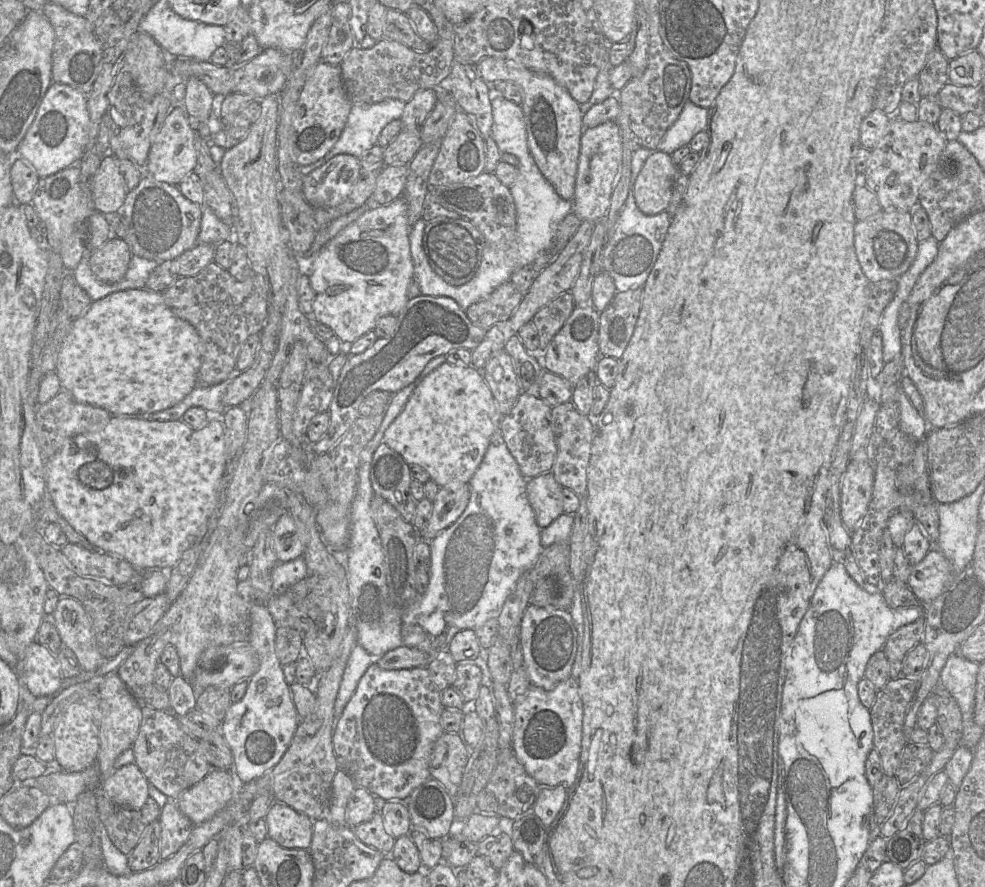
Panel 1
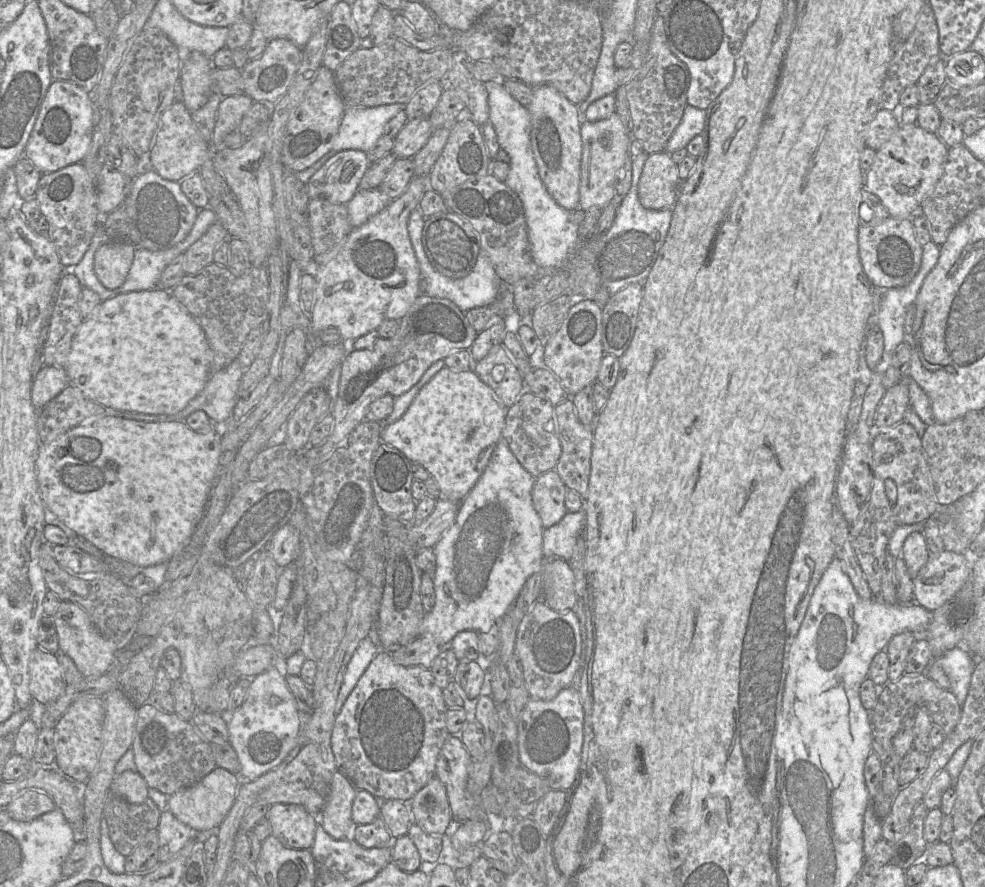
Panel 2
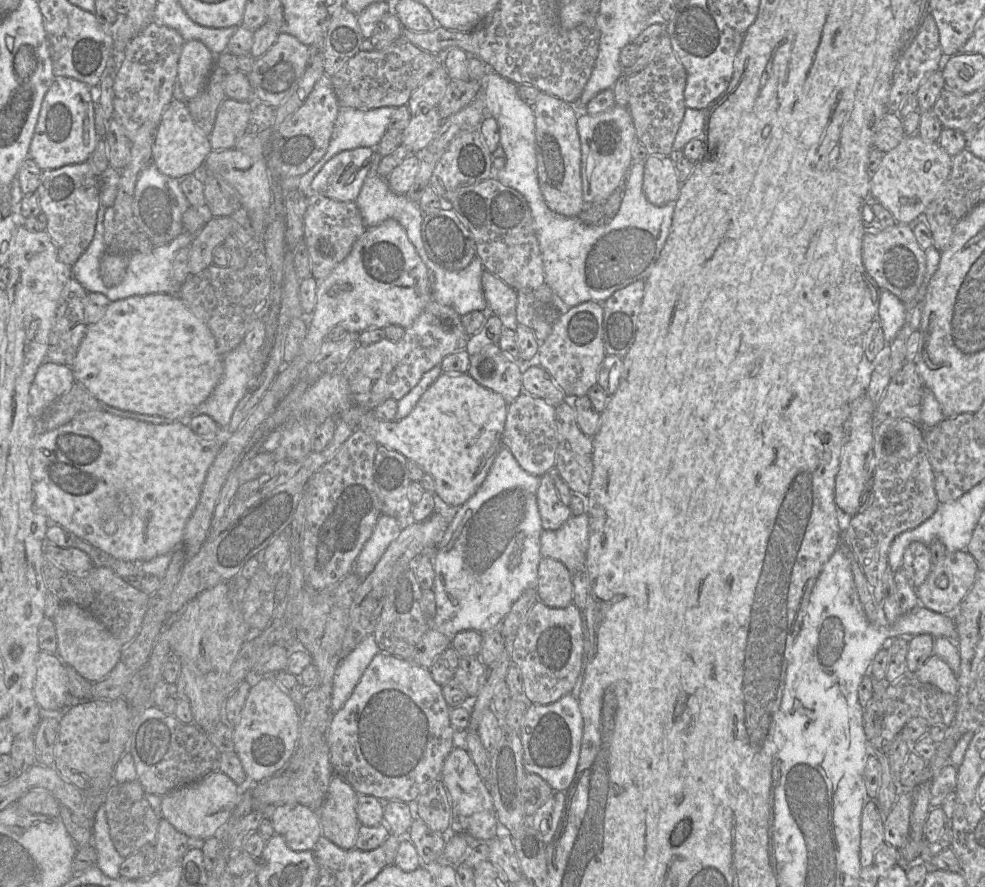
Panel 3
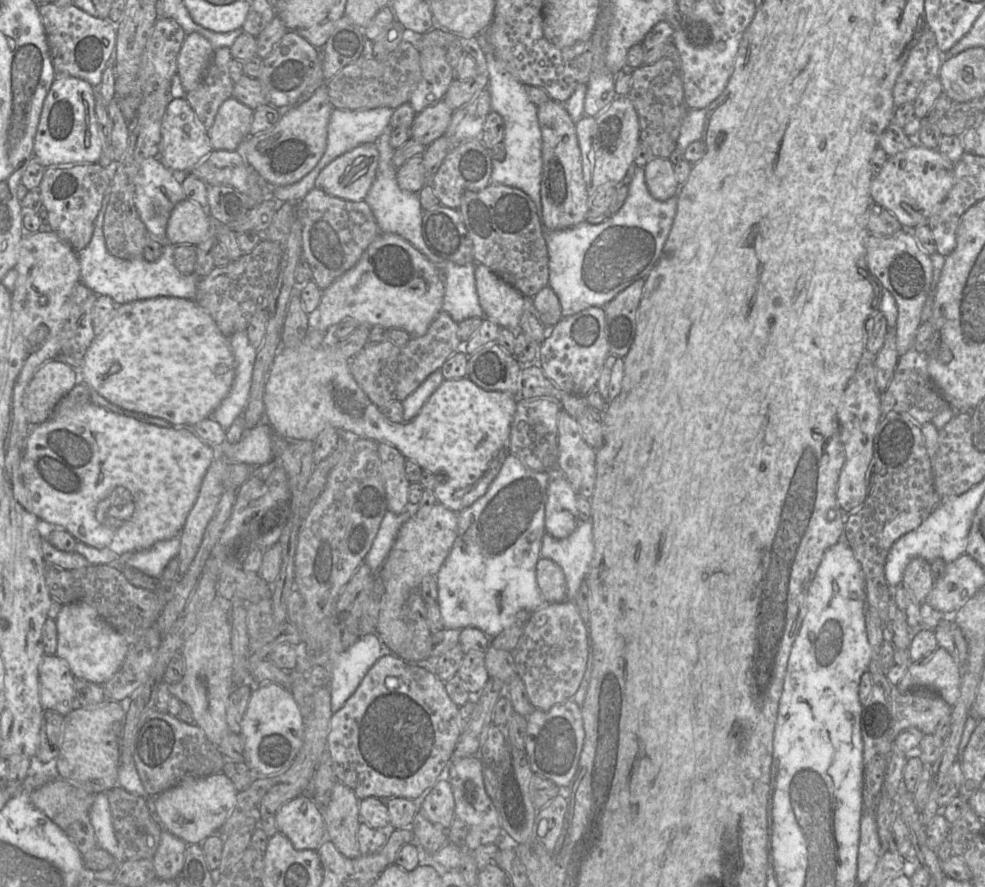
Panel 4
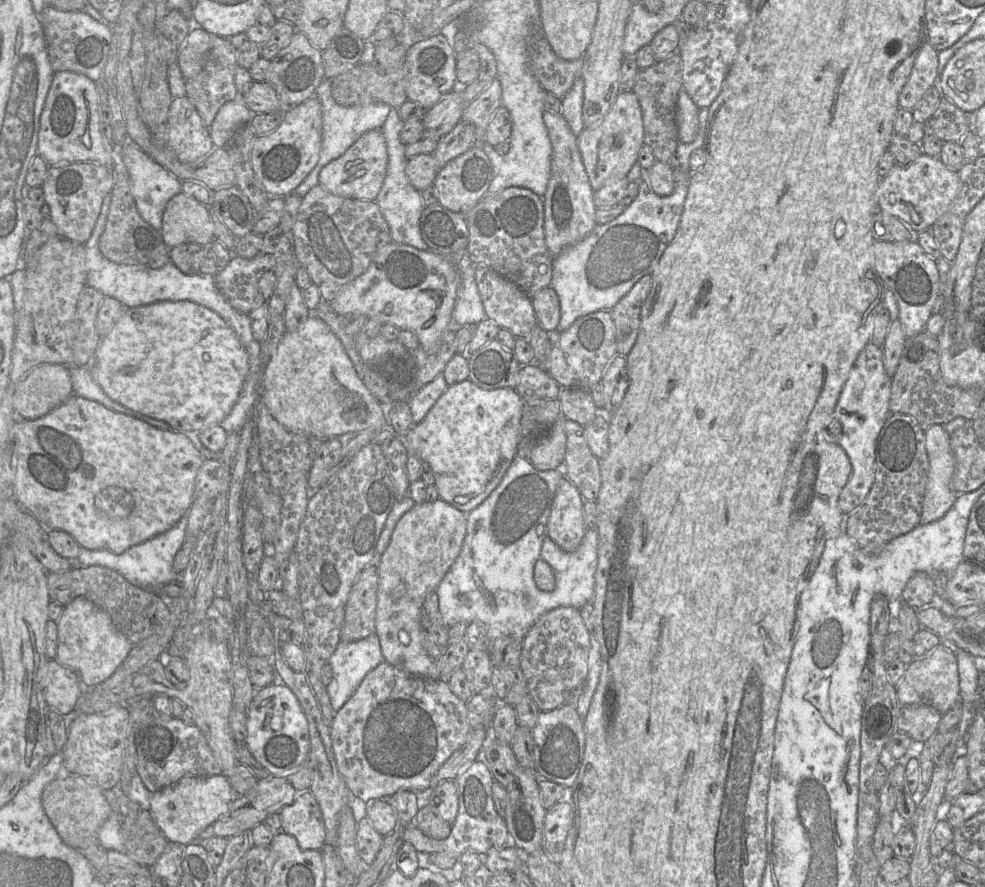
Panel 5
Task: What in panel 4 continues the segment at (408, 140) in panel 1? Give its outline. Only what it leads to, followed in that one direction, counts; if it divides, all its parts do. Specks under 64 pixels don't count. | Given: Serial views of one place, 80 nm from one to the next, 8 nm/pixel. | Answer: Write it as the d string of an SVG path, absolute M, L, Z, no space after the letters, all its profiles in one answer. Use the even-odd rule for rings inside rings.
M442 99L420 111L410 126L411 139L428 147L446 133L453 113L454 111Z

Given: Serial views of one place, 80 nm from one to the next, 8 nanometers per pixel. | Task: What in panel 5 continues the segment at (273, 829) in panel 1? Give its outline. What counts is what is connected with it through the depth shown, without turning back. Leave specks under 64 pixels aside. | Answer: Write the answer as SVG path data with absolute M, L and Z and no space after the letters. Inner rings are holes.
M310 790L300 793L279 813L281 831L292 835L301 849L322 849L326 843L323 814Z

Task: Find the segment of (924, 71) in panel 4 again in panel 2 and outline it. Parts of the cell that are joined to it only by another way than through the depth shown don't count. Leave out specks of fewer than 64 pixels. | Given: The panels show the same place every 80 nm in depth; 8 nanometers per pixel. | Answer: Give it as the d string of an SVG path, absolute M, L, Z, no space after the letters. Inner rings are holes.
M927 3L920 11L912 34L898 47L890 62L882 88L881 109L888 110L899 117L902 110L900 107L901 93L906 87L917 84L927 66L939 56L940 48L938 26L933 9L930 4Z

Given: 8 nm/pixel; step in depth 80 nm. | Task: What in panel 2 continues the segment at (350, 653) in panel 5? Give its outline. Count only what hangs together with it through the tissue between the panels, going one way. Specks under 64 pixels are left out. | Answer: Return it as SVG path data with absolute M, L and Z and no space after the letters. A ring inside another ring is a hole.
M365 637L358 644L355 652L349 660L343 681L337 696L335 704L335 718L340 713L343 704L347 700L351 691L356 686L358 680L365 672L375 655L379 652L379 646L376 645L369 637Z

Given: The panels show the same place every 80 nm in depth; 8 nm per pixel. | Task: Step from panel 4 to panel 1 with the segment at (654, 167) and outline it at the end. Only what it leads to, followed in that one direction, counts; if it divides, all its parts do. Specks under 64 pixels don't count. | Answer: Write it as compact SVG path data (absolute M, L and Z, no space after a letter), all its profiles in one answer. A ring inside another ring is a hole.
M653 151L634 185L634 199L638 209L645 215L667 211L679 173L678 165L673 162L671 155Z

